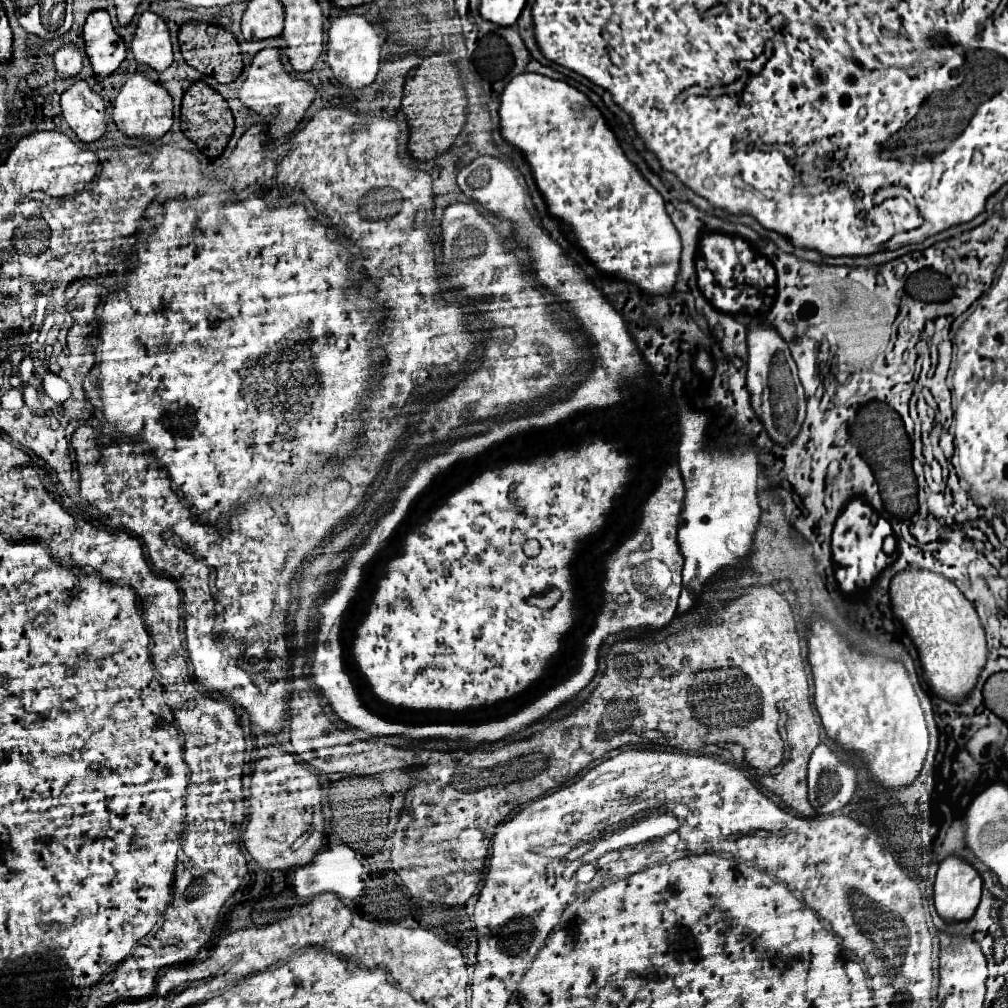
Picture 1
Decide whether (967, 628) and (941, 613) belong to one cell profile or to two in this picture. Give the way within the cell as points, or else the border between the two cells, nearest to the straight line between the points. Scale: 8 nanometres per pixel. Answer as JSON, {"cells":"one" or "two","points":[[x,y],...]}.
{"cells":"one","points":[[951,629]]}

